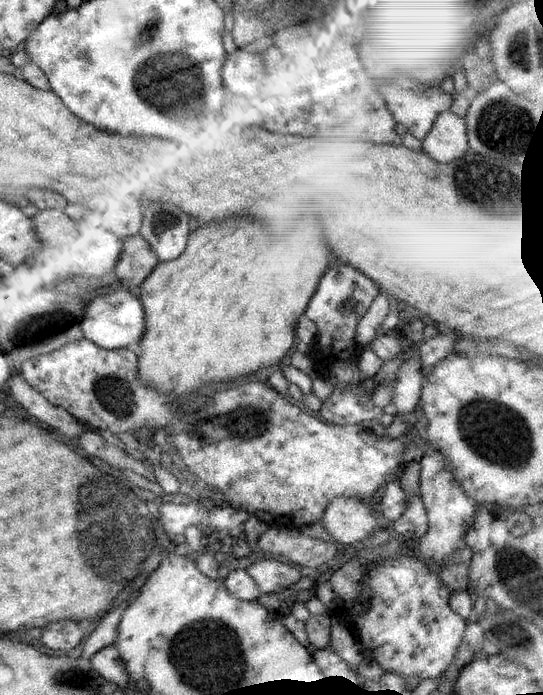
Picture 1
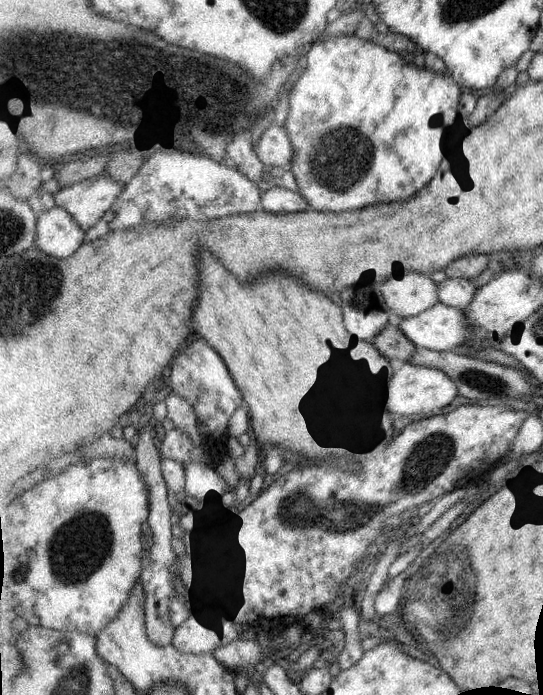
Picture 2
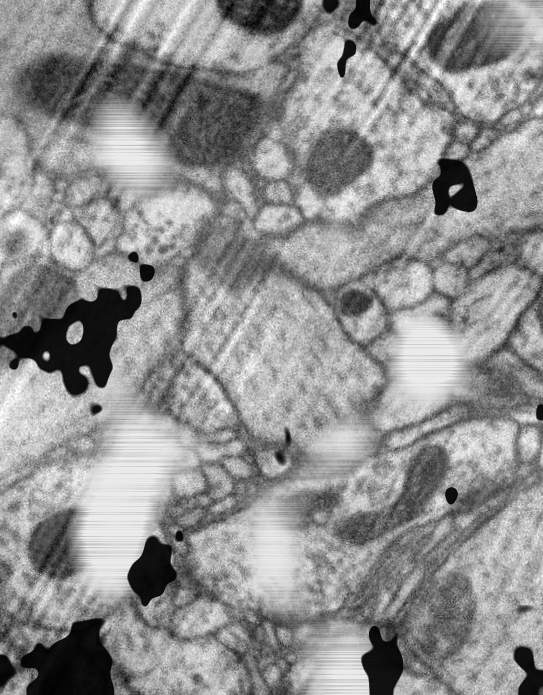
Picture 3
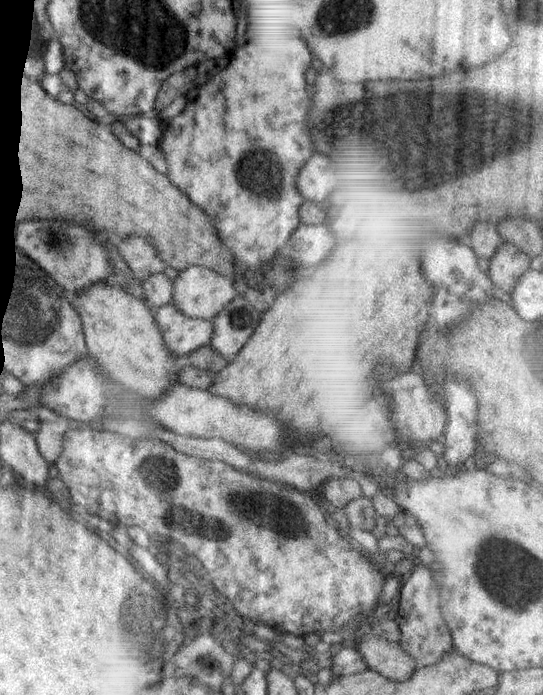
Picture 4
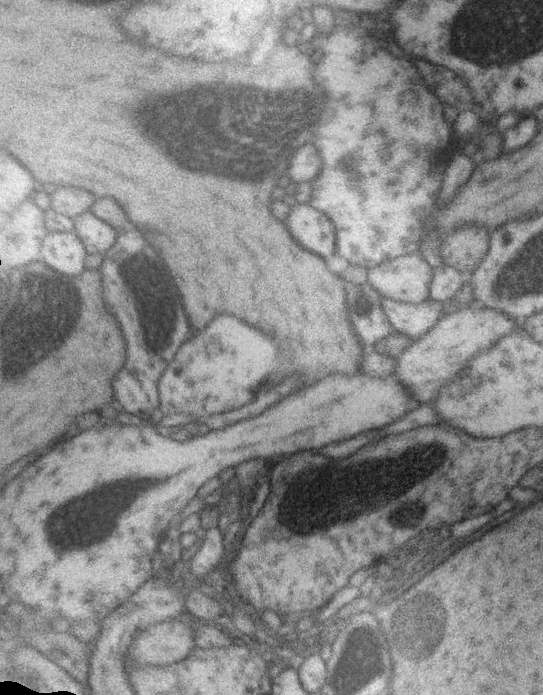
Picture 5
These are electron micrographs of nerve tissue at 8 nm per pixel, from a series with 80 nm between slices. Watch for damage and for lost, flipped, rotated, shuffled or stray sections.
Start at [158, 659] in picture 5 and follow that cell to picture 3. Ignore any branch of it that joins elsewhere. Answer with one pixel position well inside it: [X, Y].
[194, 620]

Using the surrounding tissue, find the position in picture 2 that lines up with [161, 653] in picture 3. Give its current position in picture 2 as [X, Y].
[163, 670]

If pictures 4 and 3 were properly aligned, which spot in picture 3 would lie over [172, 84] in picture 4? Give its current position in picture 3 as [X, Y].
[437, 89]

